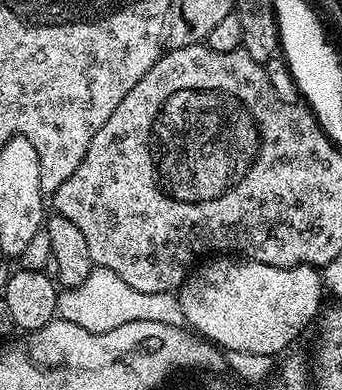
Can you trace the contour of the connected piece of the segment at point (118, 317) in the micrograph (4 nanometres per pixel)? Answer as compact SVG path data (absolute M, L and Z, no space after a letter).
M95 267L81 281L81 285L68 287L59 291L58 318L73 321L81 325L81 329L89 329L93 333L105 333L109 329L117 329L129 321L161 321L161 325L180 326L178 294L165 293L137 293L133 285L125 285L117 273L104 267Z

